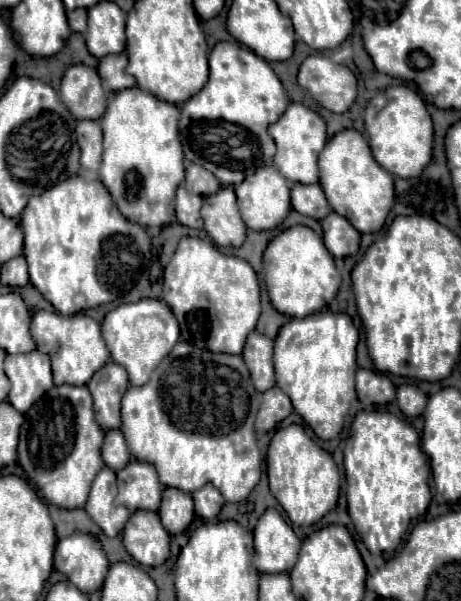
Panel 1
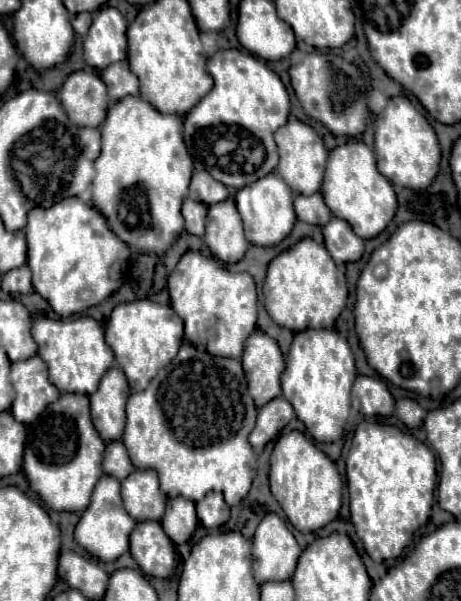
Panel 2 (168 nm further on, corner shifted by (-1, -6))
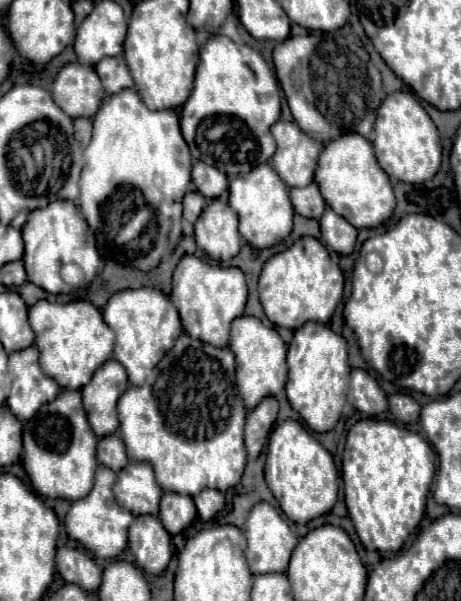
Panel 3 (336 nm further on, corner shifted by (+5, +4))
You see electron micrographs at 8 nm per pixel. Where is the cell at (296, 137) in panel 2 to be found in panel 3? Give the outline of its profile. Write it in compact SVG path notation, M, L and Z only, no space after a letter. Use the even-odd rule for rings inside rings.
M279 120L273 124L271 134L277 142L277 152L271 160L273 170L289 188L311 184L317 166L319 144L305 136L295 122Z

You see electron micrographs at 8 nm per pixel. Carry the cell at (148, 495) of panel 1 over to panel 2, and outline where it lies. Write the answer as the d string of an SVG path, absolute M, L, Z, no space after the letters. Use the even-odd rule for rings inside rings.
M133 470L121 482L121 498L125 510L135 520L161 520L167 496L159 490L155 470Z

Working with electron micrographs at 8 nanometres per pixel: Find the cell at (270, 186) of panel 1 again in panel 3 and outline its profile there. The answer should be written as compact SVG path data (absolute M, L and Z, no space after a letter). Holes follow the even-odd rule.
M259 164L253 172L237 176L229 184L229 206L237 212L239 232L253 248L271 248L285 240L293 228L293 206L285 182L269 164Z

